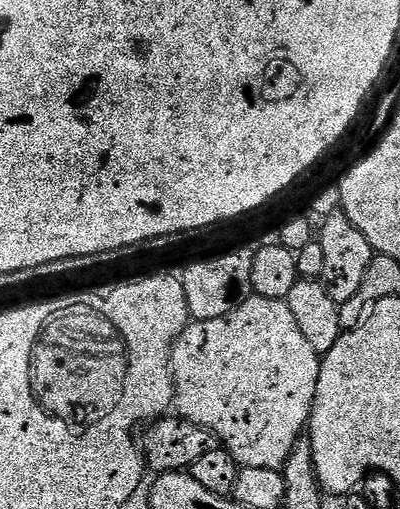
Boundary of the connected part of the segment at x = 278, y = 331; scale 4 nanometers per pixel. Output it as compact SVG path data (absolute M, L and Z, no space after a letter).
M252 294L233 313L213 321L191 321L171 351L178 414L215 434L240 467L282 471L289 453L304 438L317 393L321 357L301 334L289 305L282 299Z

